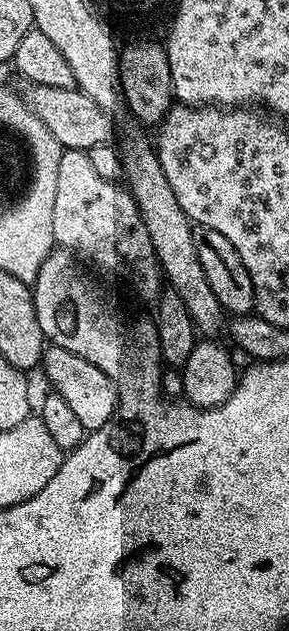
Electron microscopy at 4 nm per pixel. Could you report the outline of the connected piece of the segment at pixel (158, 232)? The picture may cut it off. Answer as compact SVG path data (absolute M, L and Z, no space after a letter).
M126 137L120 144L120 156L125 188L134 196L144 227L148 227L148 239L152 239L165 280L166 277L170 280L169 288L174 289L183 300L199 334L218 335L214 333L222 329L224 310L216 295L212 295L212 287L208 287L208 278L204 276L204 267L200 267L200 259L196 259L196 245L192 243L194 225L184 207L180 207L176 195L172 195L172 187L164 176L164 167L160 167L157 148L142 137Z

